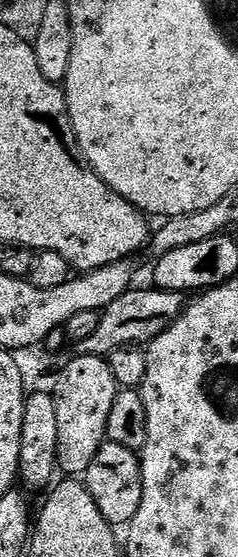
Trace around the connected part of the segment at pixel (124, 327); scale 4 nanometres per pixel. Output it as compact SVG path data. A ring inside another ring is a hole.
M156 286L134 287L125 292L111 306L101 312L99 327L91 333L91 338L76 341L75 348L82 356L103 356L126 346L145 346L150 340L159 338L185 311L186 297L179 292L168 292Z

